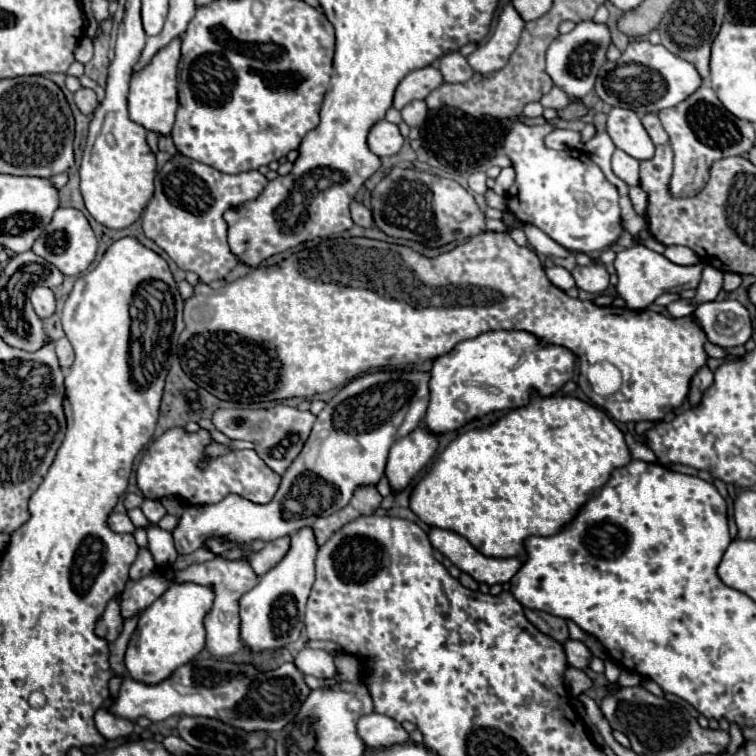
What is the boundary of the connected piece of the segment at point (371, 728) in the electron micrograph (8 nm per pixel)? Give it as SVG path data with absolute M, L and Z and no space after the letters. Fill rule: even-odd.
M376 712L366 714L358 720L358 734L366 742L366 746L376 750L410 740L410 734L402 728L402 724L398 724L390 716L382 716Z

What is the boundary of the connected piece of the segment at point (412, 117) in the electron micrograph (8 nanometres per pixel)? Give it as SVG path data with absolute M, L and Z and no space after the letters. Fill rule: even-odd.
M414 100L412 104L408 104L404 110L402 110L402 118L404 122L412 128L412 126L422 126L424 120L426 120L426 114L428 114L428 108L422 100Z

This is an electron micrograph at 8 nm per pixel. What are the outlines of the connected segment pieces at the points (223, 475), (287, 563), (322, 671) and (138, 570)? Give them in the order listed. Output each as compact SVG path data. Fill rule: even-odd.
M174 426L166 430L160 438L156 438L146 450L142 462L138 464L136 480L144 498L162 500L164 496L180 496L188 506L200 504L218 504L228 494L238 494L254 504L272 502L274 494L280 488L282 476L276 474L254 450L230 450L218 458L210 458L206 454L206 446L214 440L208 430L188 432L182 426ZM206 460L206 466L200 462Z
M302 528L300 532L292 534L288 554L260 578L258 586L240 598L240 638L250 652L278 652L290 642L298 640L304 628L306 602L314 584L316 552L318 546L312 528Z
M304 648L294 664L298 666L300 672L306 672L306 674L312 674L316 678L336 678L340 672L338 668L334 666L332 662L332 656L326 654L324 650L312 650L312 648Z
M140 548L140 554L138 554L136 562L130 568L130 578L138 580L138 578L142 578L142 576L146 576L146 574L150 574L154 570L156 570L156 562L154 562L150 550L148 548Z

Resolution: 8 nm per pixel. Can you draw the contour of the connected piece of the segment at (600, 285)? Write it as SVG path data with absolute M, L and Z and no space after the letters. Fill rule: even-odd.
M592 260L588 266L576 266L572 270L572 276L580 290L594 292L594 294L604 292L610 284L610 274L600 260Z

